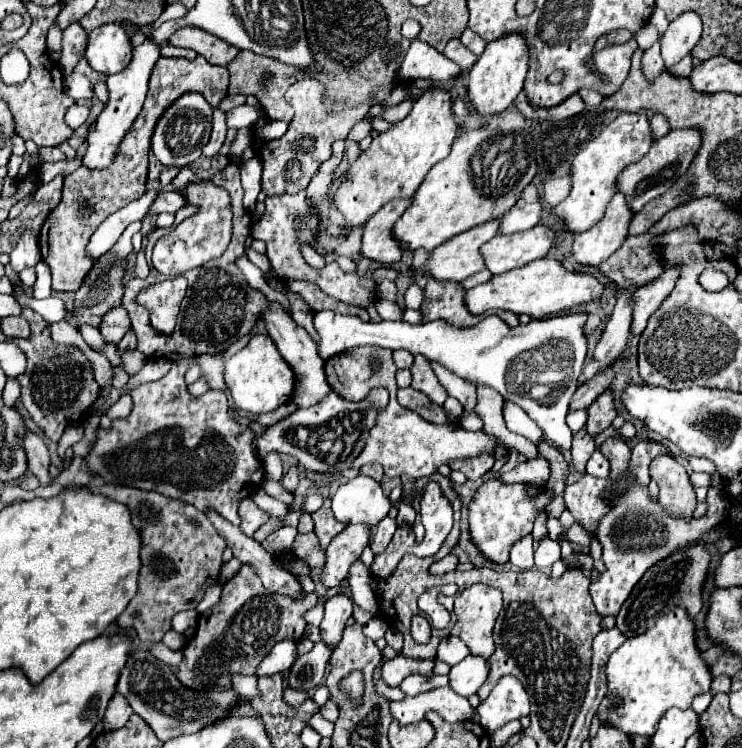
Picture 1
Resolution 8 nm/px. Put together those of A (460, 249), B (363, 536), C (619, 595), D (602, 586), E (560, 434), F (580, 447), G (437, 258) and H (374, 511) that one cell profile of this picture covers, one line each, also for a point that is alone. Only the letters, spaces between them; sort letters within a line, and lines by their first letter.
A G
B
C D
E
F
H

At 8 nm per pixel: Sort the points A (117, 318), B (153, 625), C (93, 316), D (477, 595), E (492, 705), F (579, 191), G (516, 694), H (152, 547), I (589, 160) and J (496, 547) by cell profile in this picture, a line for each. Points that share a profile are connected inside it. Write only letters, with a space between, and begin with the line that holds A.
A
B H
C
D
E G
F I
J

